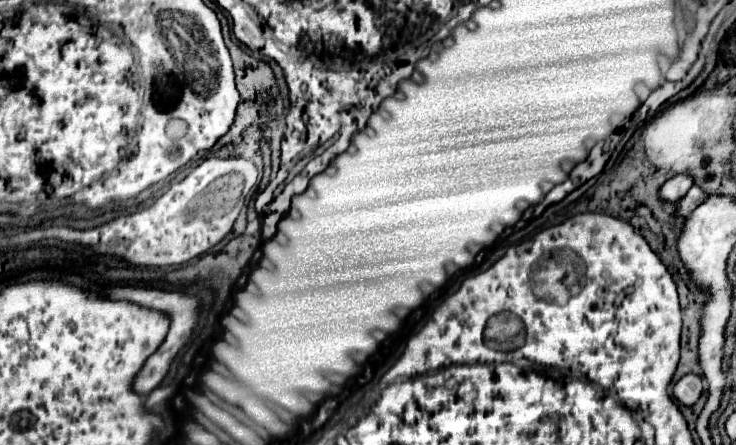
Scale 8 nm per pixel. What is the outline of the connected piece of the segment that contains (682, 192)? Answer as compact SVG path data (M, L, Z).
M678 174L674 178L670 178L662 188L660 188L660 198L662 200L670 200L676 202L682 196L686 196L686 192L690 190L690 186L694 184L694 176L692 174Z

